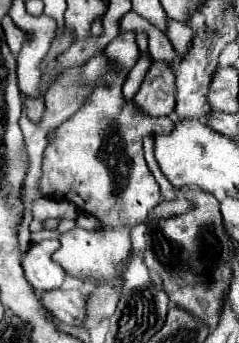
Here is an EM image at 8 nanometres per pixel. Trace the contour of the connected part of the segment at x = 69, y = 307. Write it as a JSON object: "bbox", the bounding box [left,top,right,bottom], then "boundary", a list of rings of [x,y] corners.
{"bbox":[38,288,86,326],"boundary":[[[56,288],[48,292],[38,292],[38,298],[56,320],[72,326],[82,326],[86,314],[86,300],[80,290]]]}

